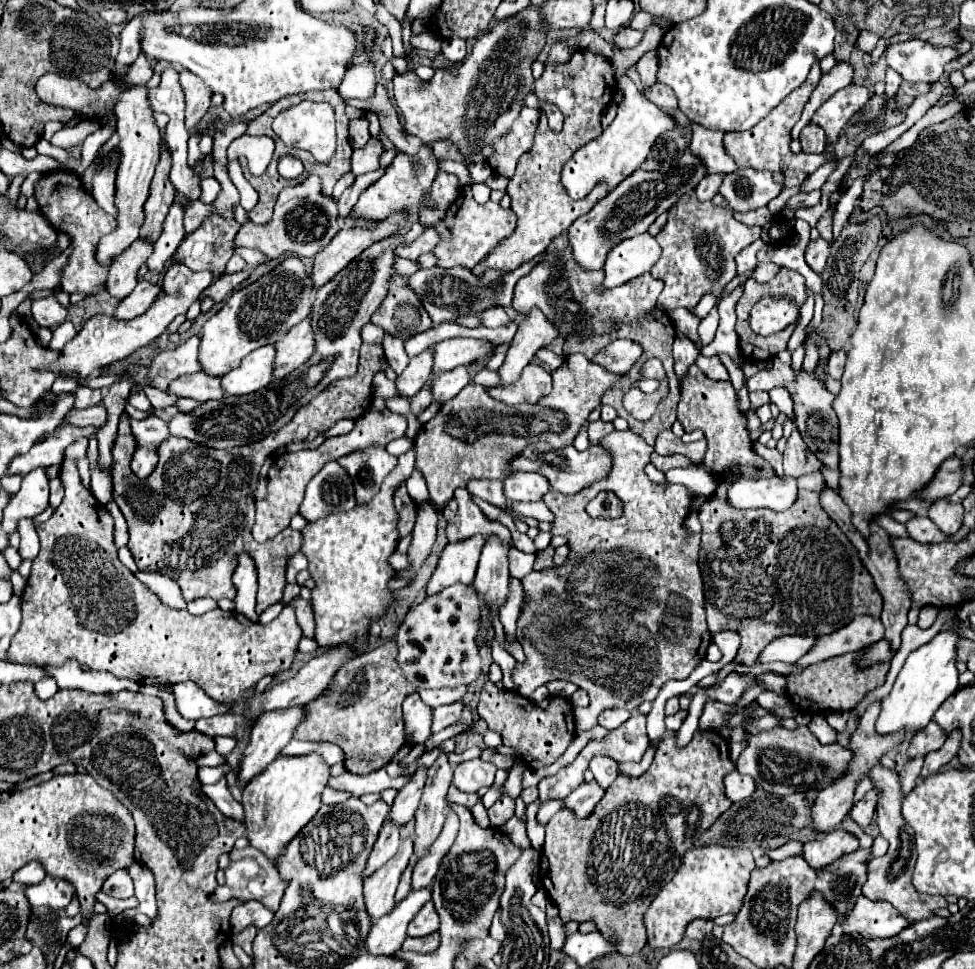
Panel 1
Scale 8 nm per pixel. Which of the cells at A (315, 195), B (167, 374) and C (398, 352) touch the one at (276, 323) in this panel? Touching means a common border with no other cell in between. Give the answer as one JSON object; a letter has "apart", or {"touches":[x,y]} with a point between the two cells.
{"A":{"touches":[293,255]},"B":{"touches":[197,354]},"C":"apart"}

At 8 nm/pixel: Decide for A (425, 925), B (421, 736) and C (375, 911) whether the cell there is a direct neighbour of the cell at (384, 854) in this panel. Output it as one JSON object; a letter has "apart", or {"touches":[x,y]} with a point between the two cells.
{"A":"apart","B":"apart","C":{"touches":[383,865]}}

